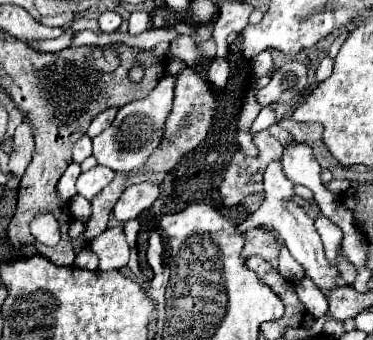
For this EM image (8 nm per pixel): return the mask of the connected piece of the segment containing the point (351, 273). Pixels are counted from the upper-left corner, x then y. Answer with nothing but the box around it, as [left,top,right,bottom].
[337,253,357,285]

